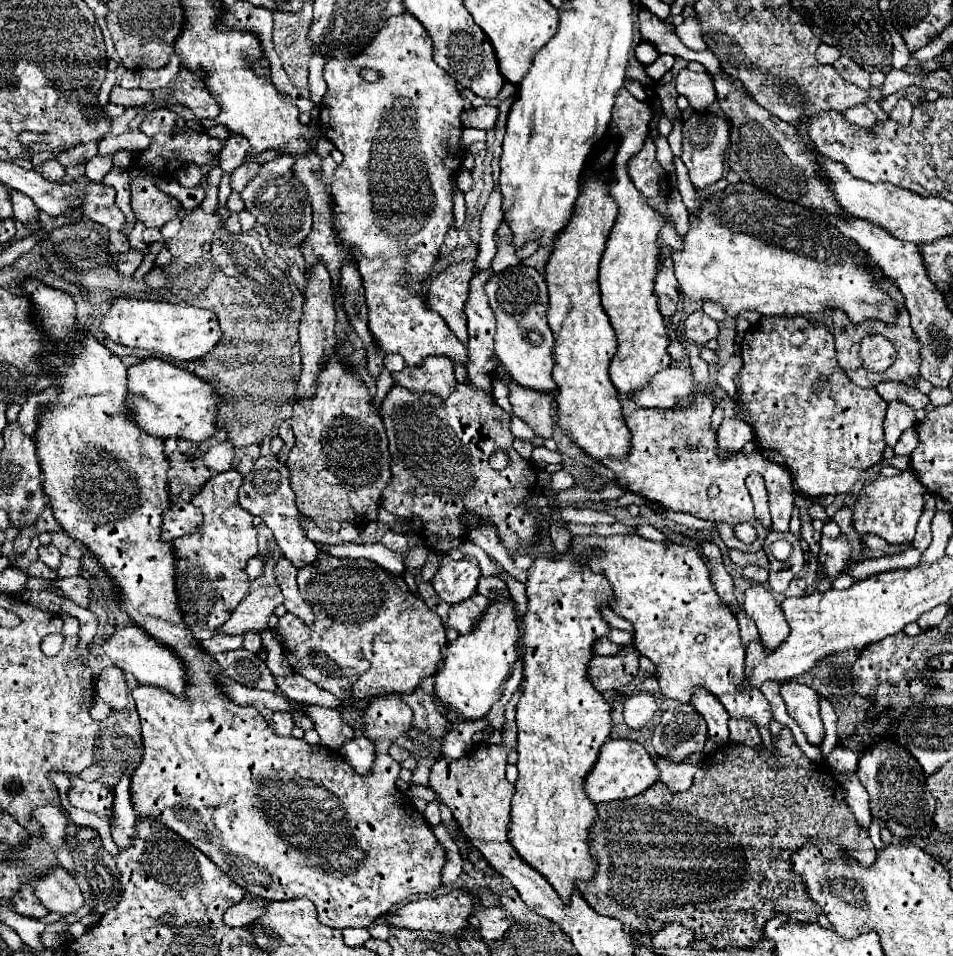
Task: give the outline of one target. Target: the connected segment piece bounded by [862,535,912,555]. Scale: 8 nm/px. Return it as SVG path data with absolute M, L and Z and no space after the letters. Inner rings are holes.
M864 535L862 542L872 550L882 551L884 555L900 555L902 551L906 551L906 549L912 547L912 545L908 545L908 543L904 543L904 545L890 545L890 543L887 543L877 535Z

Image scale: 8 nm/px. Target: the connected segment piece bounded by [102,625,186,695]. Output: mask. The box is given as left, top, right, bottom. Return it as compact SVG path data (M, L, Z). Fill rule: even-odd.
M128 625L128 627L120 627L112 633L112 637L108 637L102 643L104 653L112 659L112 663L116 667L120 667L122 671L132 673L138 683L144 685L152 685L152 687L162 687L174 695L182 695L186 689L186 671L184 665L180 663L180 659L172 653L172 649L158 645L152 637L148 637L142 629L138 629L136 625Z

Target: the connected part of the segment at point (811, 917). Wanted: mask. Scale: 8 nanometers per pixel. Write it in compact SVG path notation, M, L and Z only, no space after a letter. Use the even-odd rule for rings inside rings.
M788 727L782 729L782 733L778 737L772 739L776 745L776 753L768 751L766 747L762 749L762 753L754 751L754 747L746 747L746 745L724 745L718 751L706 755L702 767L698 769L692 789L684 791L684 793L670 793L662 781L654 783L654 787L650 787L650 791L636 795L629 799L624 799L622 803L602 803L600 811L598 811L598 819L592 827L594 835L592 835L592 853L598 859L598 869L594 879L590 881L580 881L578 883L578 891L580 895L586 899L586 903L590 907L594 907L598 913L608 915L612 919L618 919L620 923L630 923L630 927L634 931L646 931L650 935L654 935L656 931L660 931L666 923L680 923L686 925L686 921L752 921L752 923L762 923L762 927L774 917L774 915L788 915L792 921L800 921L800 923L814 923L818 921L818 917L822 915L822 911L818 911L818 905L810 899L810 895L804 893L804 883L800 875L794 875L794 871L790 871L790 857L794 851L798 851L802 845L806 845L808 841L814 839L826 839L832 843L838 843L844 851L848 851L854 859L858 859L858 863L862 865L872 865L876 859L876 851L874 845L868 837L868 831L862 829L856 821L852 811L848 809L846 801L844 801L844 791L842 787L830 777L830 775L820 775L820 779L814 779L814 767L810 763L810 759L800 751L800 747L794 741L794 735Z

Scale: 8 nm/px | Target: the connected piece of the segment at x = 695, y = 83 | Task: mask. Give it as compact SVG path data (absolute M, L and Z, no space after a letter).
M682 69L676 75L676 91L684 95L690 107L698 113L704 113L716 99L716 91L712 85L712 77L704 73L694 73L690 69Z

